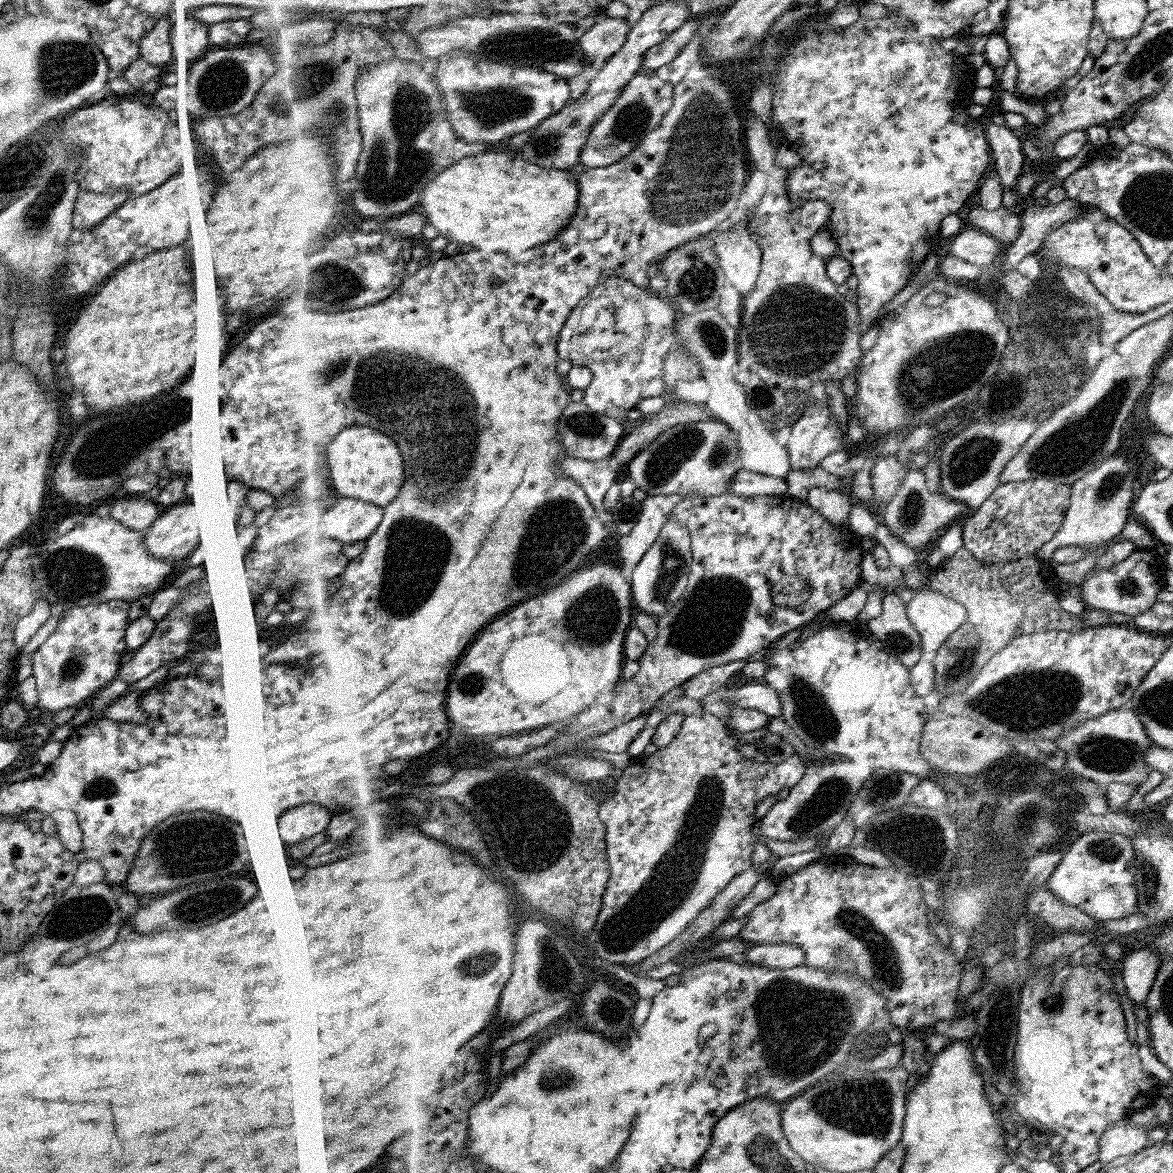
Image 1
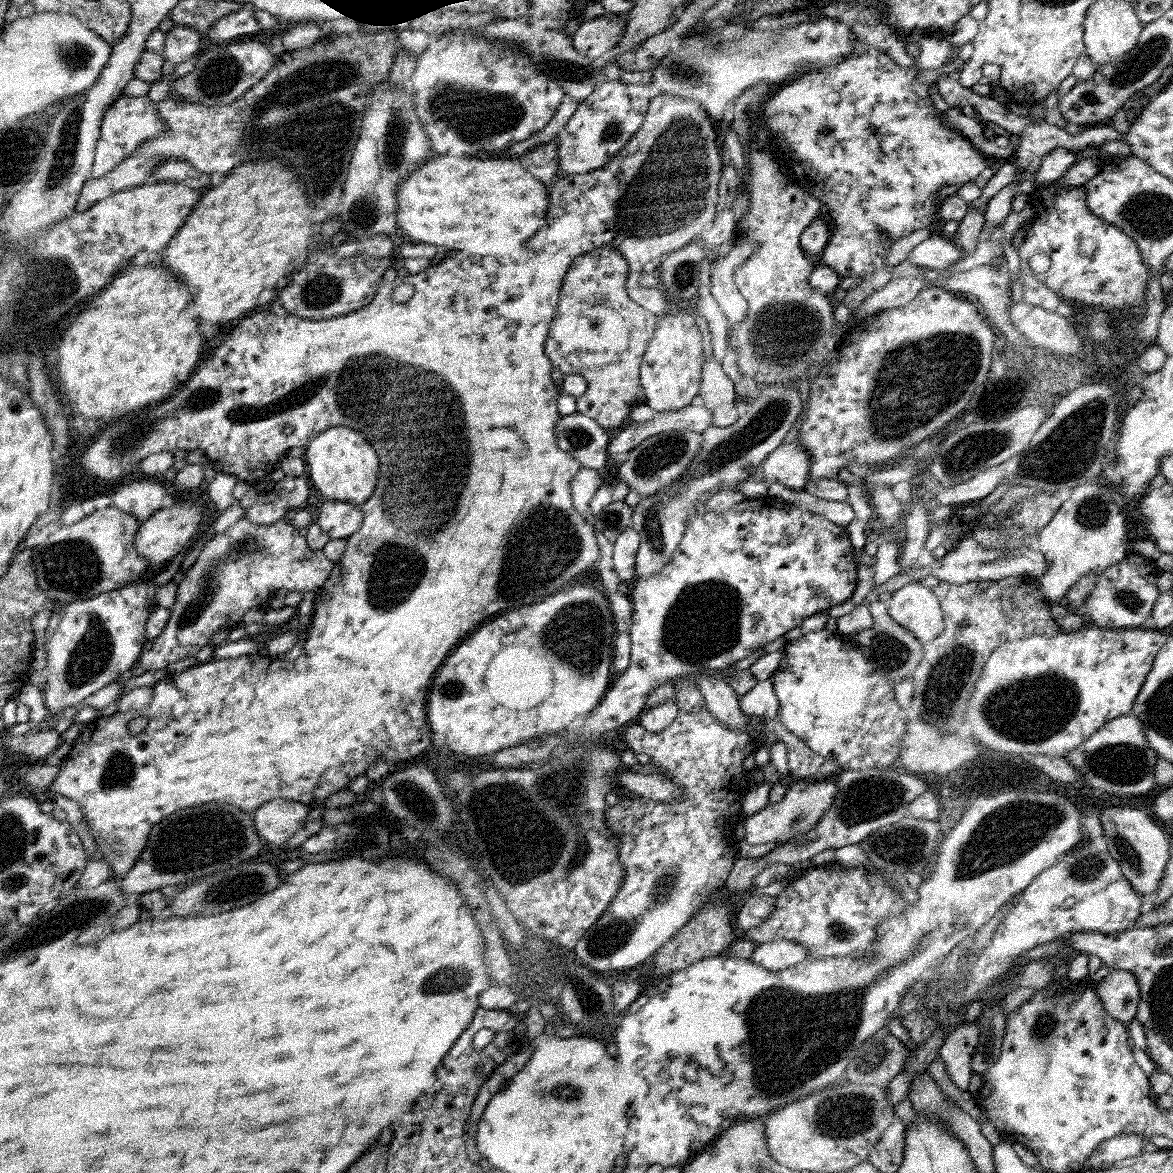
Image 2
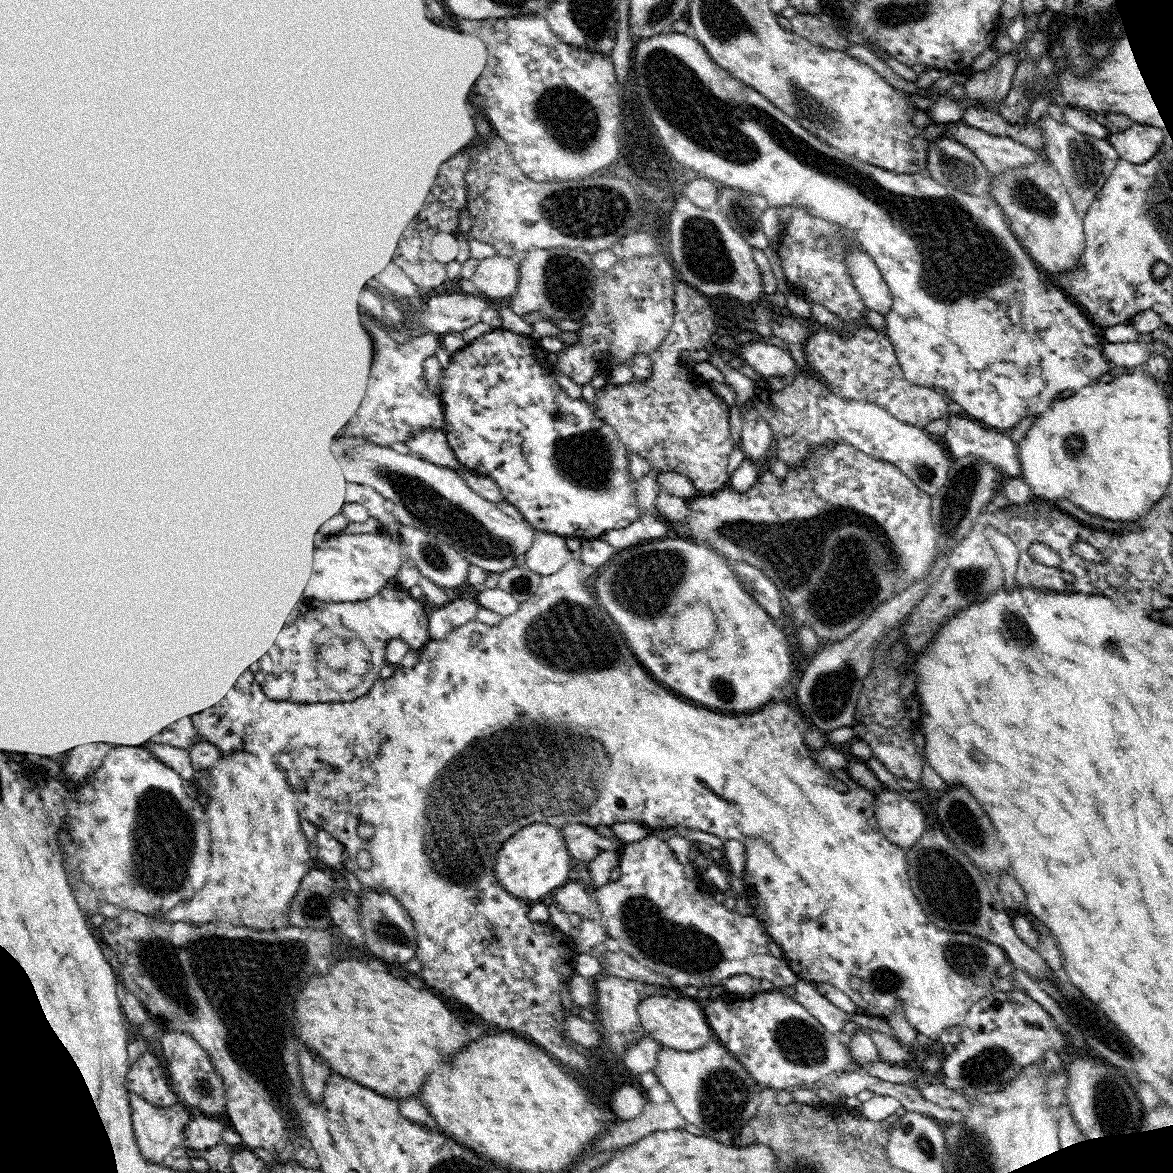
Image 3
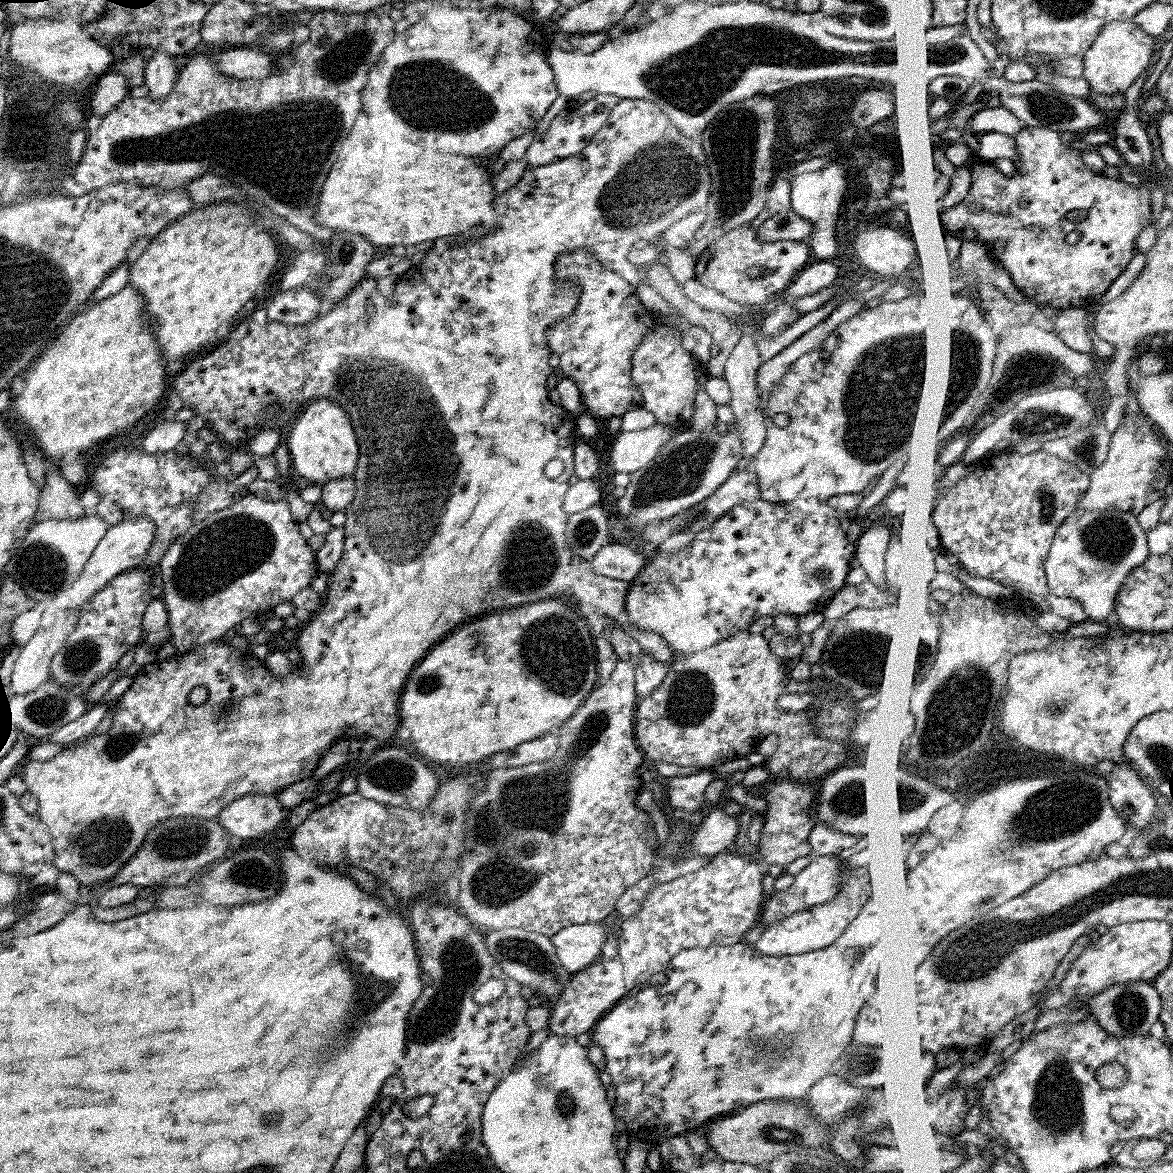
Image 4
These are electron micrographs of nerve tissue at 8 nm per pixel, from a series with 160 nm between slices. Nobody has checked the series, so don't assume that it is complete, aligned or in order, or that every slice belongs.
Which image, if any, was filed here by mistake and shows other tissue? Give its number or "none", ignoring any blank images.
none

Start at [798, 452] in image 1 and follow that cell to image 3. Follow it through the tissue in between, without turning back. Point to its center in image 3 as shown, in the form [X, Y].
[431, 443]

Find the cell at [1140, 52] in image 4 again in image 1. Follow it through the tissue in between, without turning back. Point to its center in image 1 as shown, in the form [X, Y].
[1122, 6]

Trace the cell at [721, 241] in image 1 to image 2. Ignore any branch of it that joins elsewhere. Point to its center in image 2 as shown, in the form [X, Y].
[733, 304]

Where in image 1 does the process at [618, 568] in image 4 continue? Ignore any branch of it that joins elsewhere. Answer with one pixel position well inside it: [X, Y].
[655, 510]

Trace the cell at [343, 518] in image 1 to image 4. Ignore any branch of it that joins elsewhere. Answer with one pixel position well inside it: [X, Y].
[338, 495]

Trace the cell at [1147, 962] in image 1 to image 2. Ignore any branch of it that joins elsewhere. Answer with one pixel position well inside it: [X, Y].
[1119, 991]

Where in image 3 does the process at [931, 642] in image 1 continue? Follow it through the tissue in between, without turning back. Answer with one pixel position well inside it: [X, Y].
[496, 277]

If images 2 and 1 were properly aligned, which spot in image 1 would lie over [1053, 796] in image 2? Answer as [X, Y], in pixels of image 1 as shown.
[1063, 788]

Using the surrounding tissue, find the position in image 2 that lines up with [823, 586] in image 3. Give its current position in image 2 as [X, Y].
[517, 813]

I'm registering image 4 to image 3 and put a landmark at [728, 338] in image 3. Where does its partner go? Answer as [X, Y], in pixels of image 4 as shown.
[769, 795]

